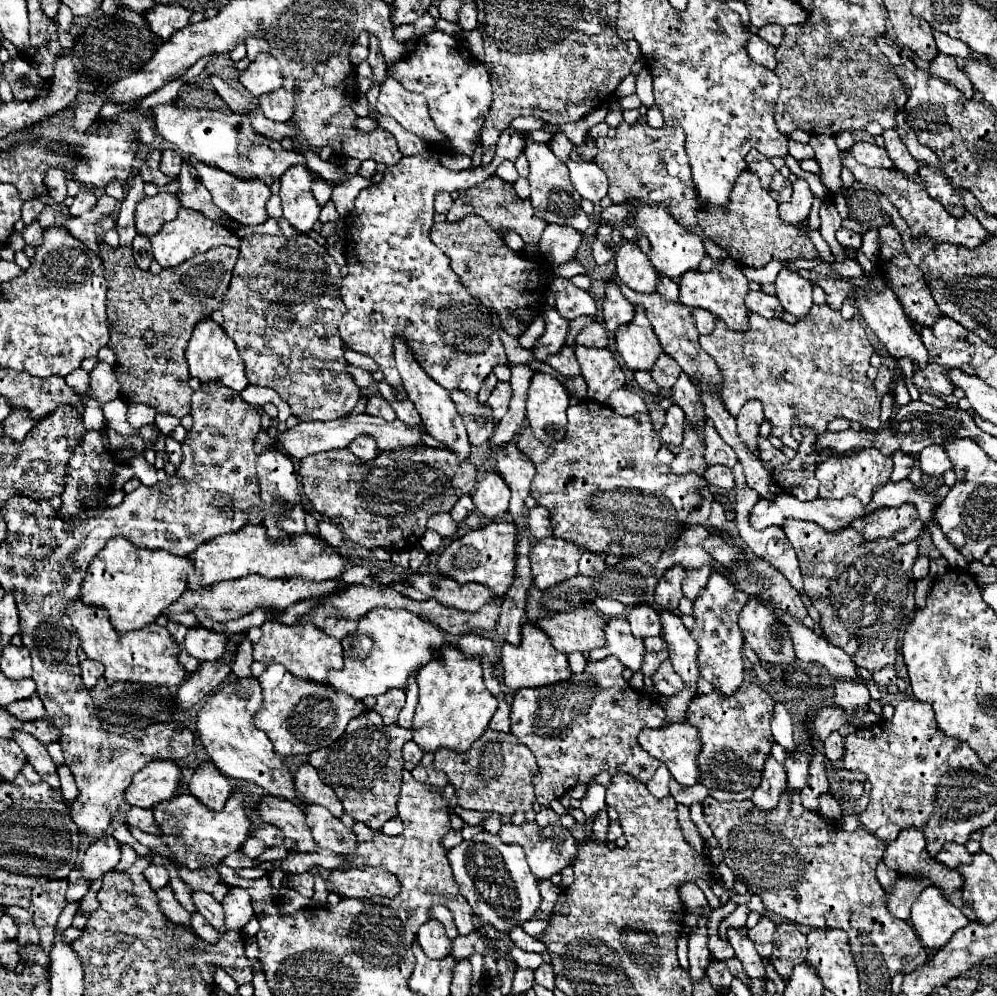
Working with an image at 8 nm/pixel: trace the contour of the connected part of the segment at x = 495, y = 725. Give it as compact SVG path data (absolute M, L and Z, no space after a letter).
M499 701L499 707L489 723L489 727L493 731L501 731L501 733L509 733L511 731L511 721L509 721L509 713L511 713L511 707L505 703L505 701Z

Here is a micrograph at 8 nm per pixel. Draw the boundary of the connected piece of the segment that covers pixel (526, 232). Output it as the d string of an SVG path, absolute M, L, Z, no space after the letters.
M497 175L487 177L483 183L479 183L475 187L469 187L457 201L453 201L453 207L447 213L447 221L461 221L467 215L479 215L479 217L483 217L487 221L487 225L499 237L503 237L503 233L507 233L507 231L515 231L517 235L521 235L521 239L527 245L531 245L531 243L535 245L539 241L543 229L547 227L547 223L533 213L531 201L529 199L521 199L515 193L513 185L507 183L507 181L503 181L503 179L499 179Z

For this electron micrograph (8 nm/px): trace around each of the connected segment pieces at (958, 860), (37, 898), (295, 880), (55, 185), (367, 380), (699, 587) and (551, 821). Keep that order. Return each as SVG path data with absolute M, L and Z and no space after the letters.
M945 843L943 845L943 851L935 855L935 859L939 863L943 863L945 867L949 869L955 869L957 865L963 865L963 863L969 863L971 859L971 853L965 849L965 845L957 845L957 843Z
M55 879L49 881L45 885L37 885L33 887L33 895L31 895L31 907L27 909L33 917L35 927L39 929L39 937L41 937L41 947L49 953L53 947L53 939L55 939L55 923L59 913L65 909L67 899L65 899L65 891L67 891L67 879Z
M299 873L289 877L289 887L297 889L305 897L313 897L313 875L311 873Z
M57 167L49 169L47 175L45 175L47 191L49 191L49 195L51 195L57 203L63 203L63 199L67 197L67 185L65 185L65 179L67 179L65 171L63 171L63 169L59 171Z
M351 367L349 373L353 375L353 379L357 379L357 385L361 385L363 389L373 383L373 373L371 373L371 371L365 371L365 369L361 369L361 367Z
M701 567L701 571L689 571L683 583L683 595L689 599L697 599L697 595L705 589L711 575L711 567Z
M543 807L543 809L537 813L537 817L535 817L535 823L541 825L541 827L555 825L557 821L559 821L559 815L557 815L553 809L547 809L547 807Z

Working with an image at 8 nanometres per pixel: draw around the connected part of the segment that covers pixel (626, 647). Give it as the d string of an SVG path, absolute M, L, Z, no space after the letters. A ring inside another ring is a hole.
M623 617L609 619L605 633L607 633L607 647L591 651L589 653L591 661L599 661L599 659L605 659L607 655L613 655L631 671L635 673L641 671L647 651L645 651L643 639L633 637L633 633L629 631L629 623Z

